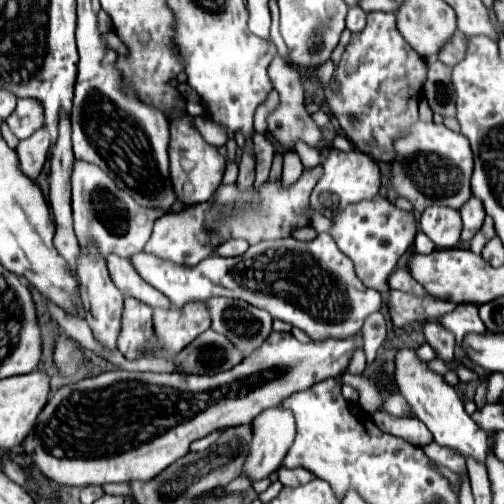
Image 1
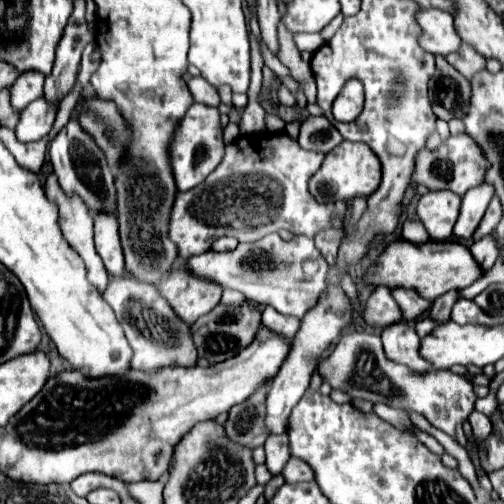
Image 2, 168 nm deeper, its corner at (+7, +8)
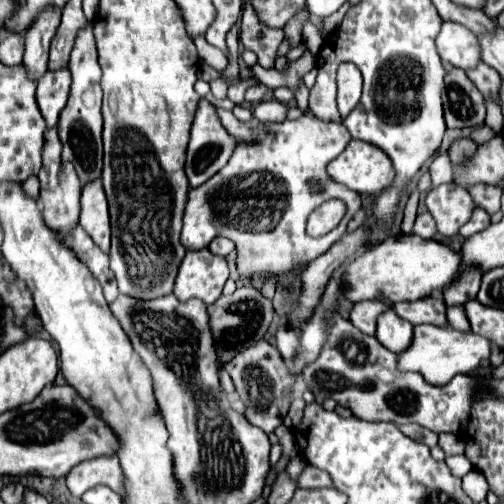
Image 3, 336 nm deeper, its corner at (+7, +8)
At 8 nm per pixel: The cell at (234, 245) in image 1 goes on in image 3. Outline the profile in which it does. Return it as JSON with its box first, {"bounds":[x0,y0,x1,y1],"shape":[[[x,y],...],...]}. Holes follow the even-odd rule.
{"bounds":[208,238,234,256],"shape":[[[214,238],[212,242],[210,242],[210,246],[208,246],[210,250],[214,250],[214,254],[216,256],[228,256],[230,252],[234,252],[234,244],[232,244],[232,240],[228,240],[228,238]]]}

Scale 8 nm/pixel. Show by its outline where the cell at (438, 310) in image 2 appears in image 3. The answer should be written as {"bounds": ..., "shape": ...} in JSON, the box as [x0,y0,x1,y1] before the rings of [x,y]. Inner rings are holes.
{"bounds":[444,266,484,306],"shape":[[[468,266],[464,272],[454,280],[456,284],[444,288],[444,302],[446,306],[462,306],[468,300],[476,298],[476,292],[480,290],[480,280],[484,276],[484,270],[478,266]]]}

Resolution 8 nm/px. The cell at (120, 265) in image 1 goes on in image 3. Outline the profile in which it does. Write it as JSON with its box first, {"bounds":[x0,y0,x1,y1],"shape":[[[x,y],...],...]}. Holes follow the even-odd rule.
{"bounds":[80,180,110,254],"shape":[[[94,180],[82,190],[82,214],[80,226],[86,234],[100,246],[102,252],[108,254],[110,248],[110,218],[108,218],[108,202],[102,190],[102,182]]]}

